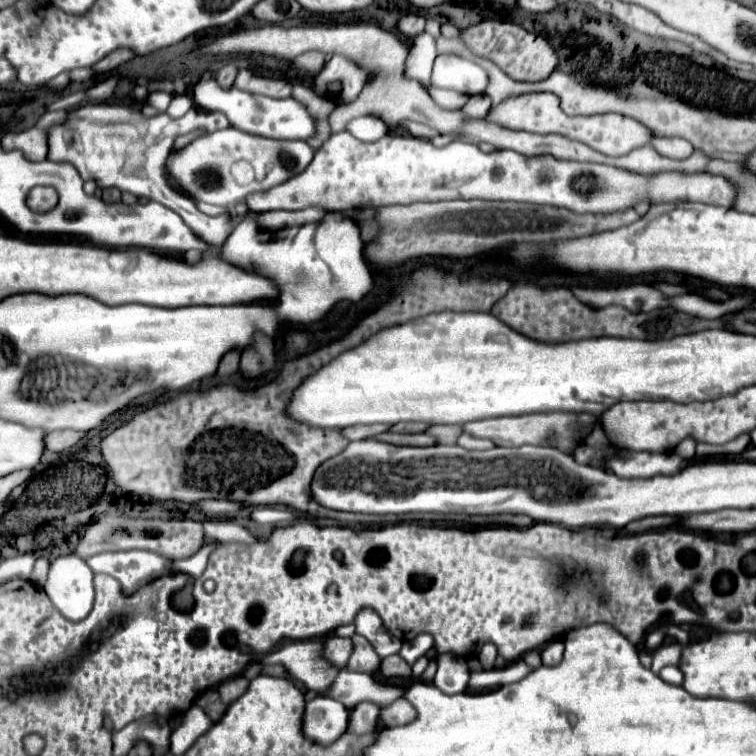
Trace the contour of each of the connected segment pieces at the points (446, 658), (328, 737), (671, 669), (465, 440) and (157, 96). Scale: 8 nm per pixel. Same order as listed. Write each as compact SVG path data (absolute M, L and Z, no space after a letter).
M440 655L438 657L438 671L434 677L434 685L444 691L446 695L462 693L468 687L468 665L464 657L458 655Z
M318 695L306 701L302 717L304 735L320 745L332 745L344 731L348 723L348 709L326 695Z
M668 665L660 671L660 679L664 679L666 683L672 683L672 685L682 685L684 683L684 673L678 667Z
M460 435L456 445L464 447L464 449L470 449L470 451L476 451L476 449L492 449L494 443L488 441L488 439L476 439L476 437L470 437L470 435Z
M154 91L154 93L148 95L148 103L150 103L154 109L158 109L160 113L168 109L170 99L172 99L172 93L166 93L166 91Z

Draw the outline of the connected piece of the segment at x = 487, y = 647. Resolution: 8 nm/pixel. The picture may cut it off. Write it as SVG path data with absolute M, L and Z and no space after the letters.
M487 643L482 647L477 657L483 668L489 670L494 667L497 655L496 646L493 643Z

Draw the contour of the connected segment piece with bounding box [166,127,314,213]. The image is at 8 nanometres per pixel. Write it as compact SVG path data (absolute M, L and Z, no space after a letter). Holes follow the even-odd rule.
M226 127L214 133L200 135L184 149L172 151L166 161L166 173L190 199L218 205L234 213L238 201L246 199L248 195L268 191L276 185L282 185L290 177L300 175L308 167L312 157L314 151L304 141L278 141L268 137L256 137L234 127ZM238 161L252 165L252 187L240 185L238 179L232 175L232 165Z

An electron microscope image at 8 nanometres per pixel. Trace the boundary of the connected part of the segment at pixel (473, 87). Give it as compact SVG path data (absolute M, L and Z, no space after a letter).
M438 55L430 81L434 87L440 89L454 89L464 95L478 95L484 93L488 75L470 59L458 55Z

